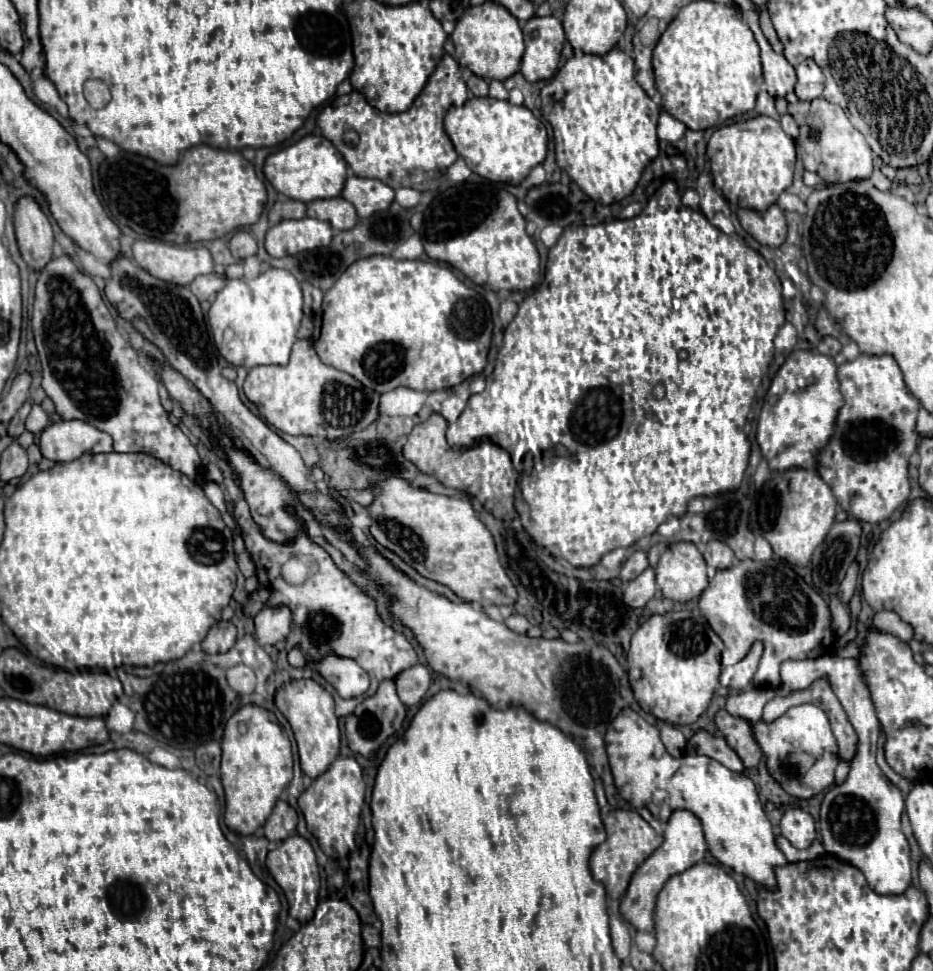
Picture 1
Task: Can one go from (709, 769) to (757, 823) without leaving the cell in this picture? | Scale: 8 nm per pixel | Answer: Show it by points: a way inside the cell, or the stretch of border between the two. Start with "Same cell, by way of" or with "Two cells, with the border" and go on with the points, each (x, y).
Same cell, by way of (755, 823)

